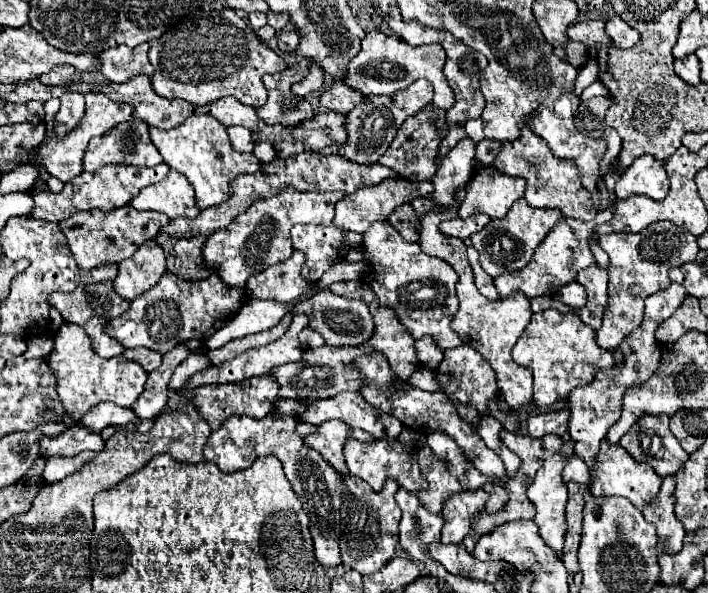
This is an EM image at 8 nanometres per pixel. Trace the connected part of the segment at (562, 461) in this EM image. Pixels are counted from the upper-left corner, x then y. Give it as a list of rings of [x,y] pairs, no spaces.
[[[566,442],[562,446],[560,453],[556,453],[551,458],[544,460],[543,465],[536,472],[534,482],[528,486],[528,500],[536,508],[534,522],[540,528],[538,532],[542,536],[542,540],[546,542],[546,546],[550,546],[558,556],[562,556],[562,548],[564,548],[564,536],[566,536],[566,518],[564,518],[564,512],[566,512],[566,500],[568,500],[568,490],[566,490],[566,484],[564,484],[561,474],[568,458],[570,458],[570,454],[572,454],[572,450],[574,450],[574,444]]]

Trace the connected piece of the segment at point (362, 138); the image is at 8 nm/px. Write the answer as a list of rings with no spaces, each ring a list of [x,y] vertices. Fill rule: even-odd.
[[[416,80],[414,84],[410,84],[408,88],[404,88],[402,92],[396,92],[394,96],[364,96],[362,102],[346,114],[346,144],[330,144],[324,150],[320,150],[320,154],[338,154],[346,160],[358,162],[358,164],[366,164],[372,166],[380,160],[380,156],[384,156],[386,148],[392,144],[398,128],[402,126],[402,122],[416,114],[418,110],[422,110],[426,104],[432,102],[434,90],[432,84],[428,80]]]

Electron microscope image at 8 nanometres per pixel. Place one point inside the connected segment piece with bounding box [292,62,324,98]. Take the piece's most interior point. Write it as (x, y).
(313, 81)

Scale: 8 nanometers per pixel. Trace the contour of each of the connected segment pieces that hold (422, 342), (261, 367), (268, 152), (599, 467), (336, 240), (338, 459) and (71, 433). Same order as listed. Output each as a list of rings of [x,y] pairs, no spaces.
[[[424,336],[416,342],[416,352],[418,352],[418,358],[420,362],[426,366],[426,368],[436,368],[442,358],[444,358],[444,350],[440,350],[436,344],[434,344],[434,338],[432,336]]]
[[[294,314],[294,320],[292,320],[292,326],[288,328],[288,332],[276,340],[276,342],[270,342],[266,346],[258,346],[258,348],[250,348],[242,354],[238,354],[234,360],[226,362],[226,364],[220,364],[220,366],[210,366],[206,368],[206,372],[198,372],[198,376],[192,376],[190,378],[190,384],[186,384],[186,388],[182,388],[180,392],[190,400],[194,396],[194,388],[200,388],[200,386],[206,386],[206,384],[228,384],[228,382],[242,382],[246,378],[254,378],[254,376],[262,376],[262,374],[268,374],[272,368],[280,366],[280,364],[288,364],[288,362],[296,362],[302,358],[302,348],[300,348],[300,342],[298,335],[302,330],[308,326],[308,316],[306,314]]]
[[[267,142],[255,143],[253,154],[264,164],[270,163],[276,157],[273,145],[268,144]]]
[[[606,440],[600,444],[598,456],[594,466],[590,468],[590,492],[594,496],[624,496],[628,498],[638,510],[644,510],[650,500],[658,494],[662,486],[662,478],[650,470],[648,464],[638,464],[628,456],[628,452],[622,446],[612,446]]]
[[[298,224],[292,228],[294,250],[304,252],[306,264],[302,268],[302,276],[306,280],[318,280],[334,262],[344,260],[350,252],[350,244],[346,242],[346,232],[334,224],[316,226],[316,224]]]
[[[328,420],[326,424],[320,424],[314,434],[304,436],[306,446],[318,450],[324,460],[334,466],[340,474],[348,474],[348,468],[344,464],[344,442],[348,438],[348,426],[340,420]]]
[[[74,426],[62,432],[58,438],[42,438],[40,442],[40,456],[74,456],[82,450],[100,452],[106,446],[100,432],[90,432],[88,428]]]

